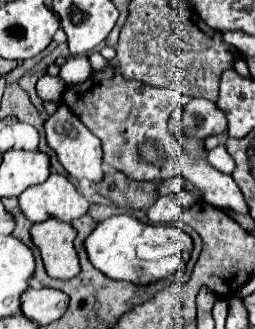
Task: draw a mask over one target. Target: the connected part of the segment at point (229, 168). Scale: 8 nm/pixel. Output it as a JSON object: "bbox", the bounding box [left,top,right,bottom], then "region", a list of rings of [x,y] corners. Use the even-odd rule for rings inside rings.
{"bbox":[208,144,234,175],"region":[[[222,144],[216,146],[214,150],[210,150],[208,162],[222,173],[231,175],[234,171],[234,160],[232,160],[232,156],[228,154],[226,148],[224,148]]]}

